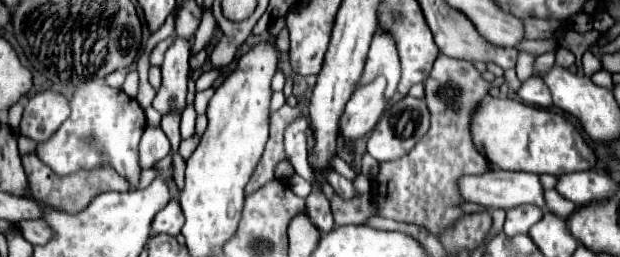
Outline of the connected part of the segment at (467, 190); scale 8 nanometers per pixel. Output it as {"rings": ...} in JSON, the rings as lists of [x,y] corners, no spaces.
{"rings":[[[487,171],[477,177],[461,177],[459,179],[461,197],[471,203],[479,203],[487,209],[513,209],[517,205],[537,205],[545,209],[545,195],[539,175],[535,173],[513,173],[513,171]]]}

